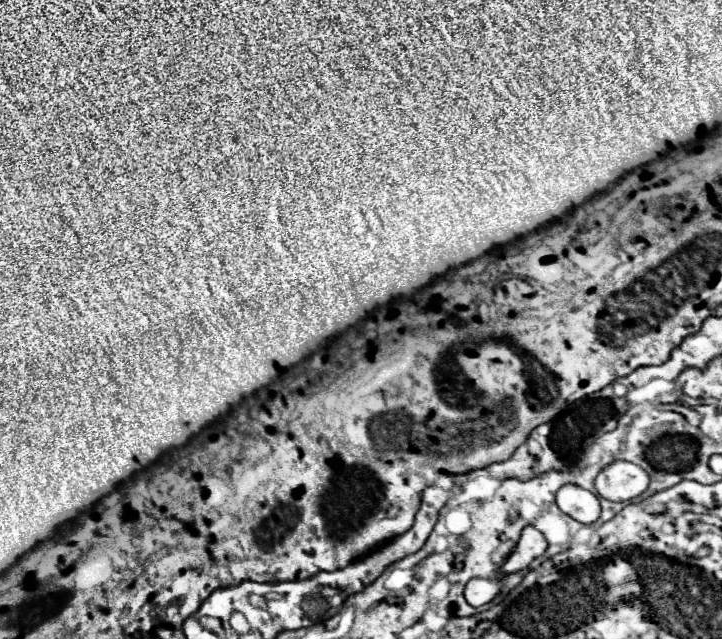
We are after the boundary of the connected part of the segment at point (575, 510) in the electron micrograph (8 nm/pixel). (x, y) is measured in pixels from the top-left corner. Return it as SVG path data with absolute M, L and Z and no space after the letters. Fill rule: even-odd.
M579 486L561 487L556 494L556 503L562 512L581 524L597 522L597 498Z

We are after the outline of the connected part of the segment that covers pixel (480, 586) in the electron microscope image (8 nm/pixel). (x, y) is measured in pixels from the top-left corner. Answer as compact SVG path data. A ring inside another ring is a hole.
M479 578L479 580L475 580L475 584L465 586L465 600L475 608L489 604L501 592L499 584L483 584L483 582L485 580Z

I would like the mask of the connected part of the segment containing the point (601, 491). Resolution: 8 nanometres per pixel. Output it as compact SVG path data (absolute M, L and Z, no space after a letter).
M613 462L598 474L594 485L598 494L611 502L631 502L647 490L649 474L635 464Z

